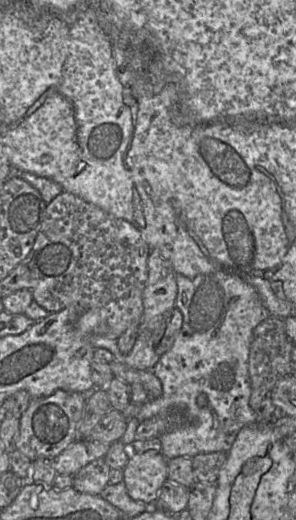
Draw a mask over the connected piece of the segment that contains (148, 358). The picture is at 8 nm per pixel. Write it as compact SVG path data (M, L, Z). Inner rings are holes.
M217 269L212 273L200 274L194 278L175 273L175 279L177 283L175 308L181 311L183 322L173 346L163 355L160 356L155 351L153 332L141 327L132 350L127 354L119 350L115 339L98 334L94 334L91 338L95 349L107 349L113 354L114 360L129 367L139 370L152 370L162 383L162 395L157 399L149 399L143 405L139 405L136 418L128 419L127 429L121 438L121 442L125 446L131 446L136 440L136 430L140 422L153 417L161 417L166 421L166 433L160 437L161 452L167 460L181 456L193 458L198 454L213 452L228 454L240 430L246 425L259 422L256 411L249 404L252 392L249 375L249 353L253 330L271 313L263 305L256 289L227 269ZM200 393L207 395L208 404L205 407L197 405L196 399Z

